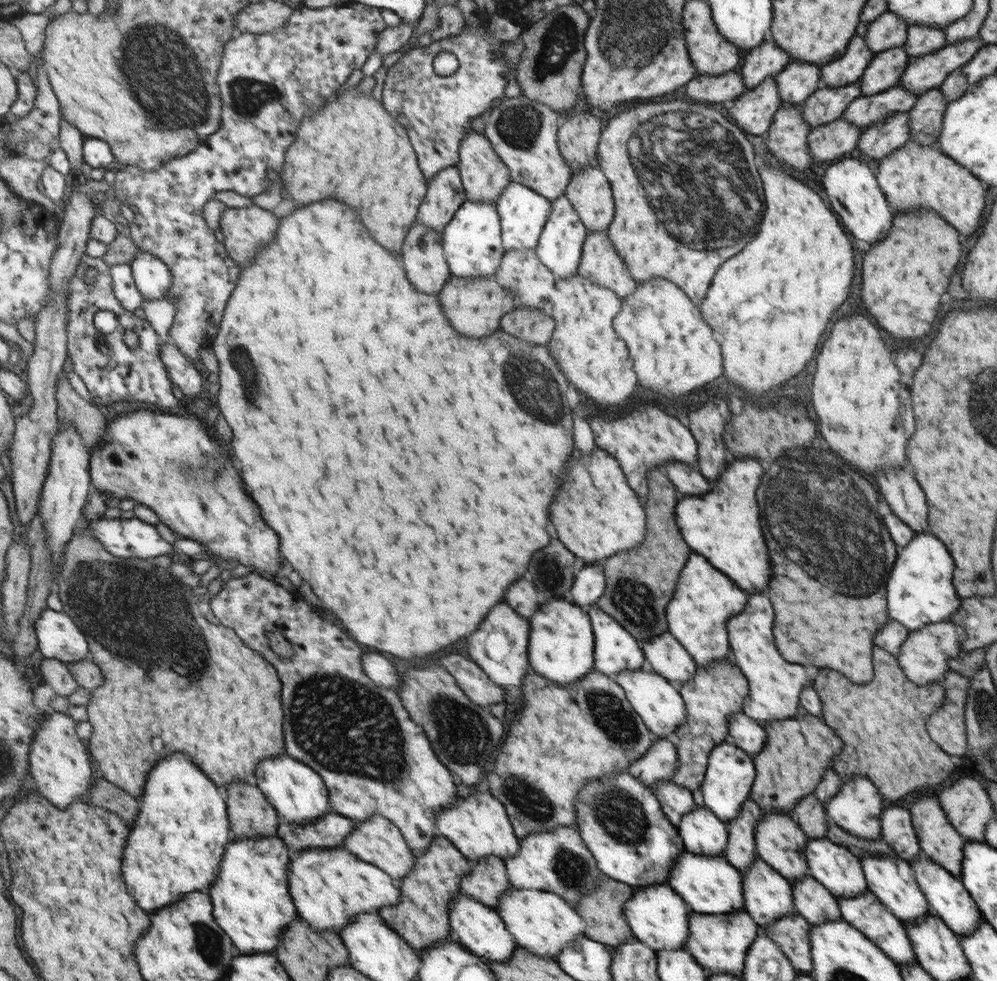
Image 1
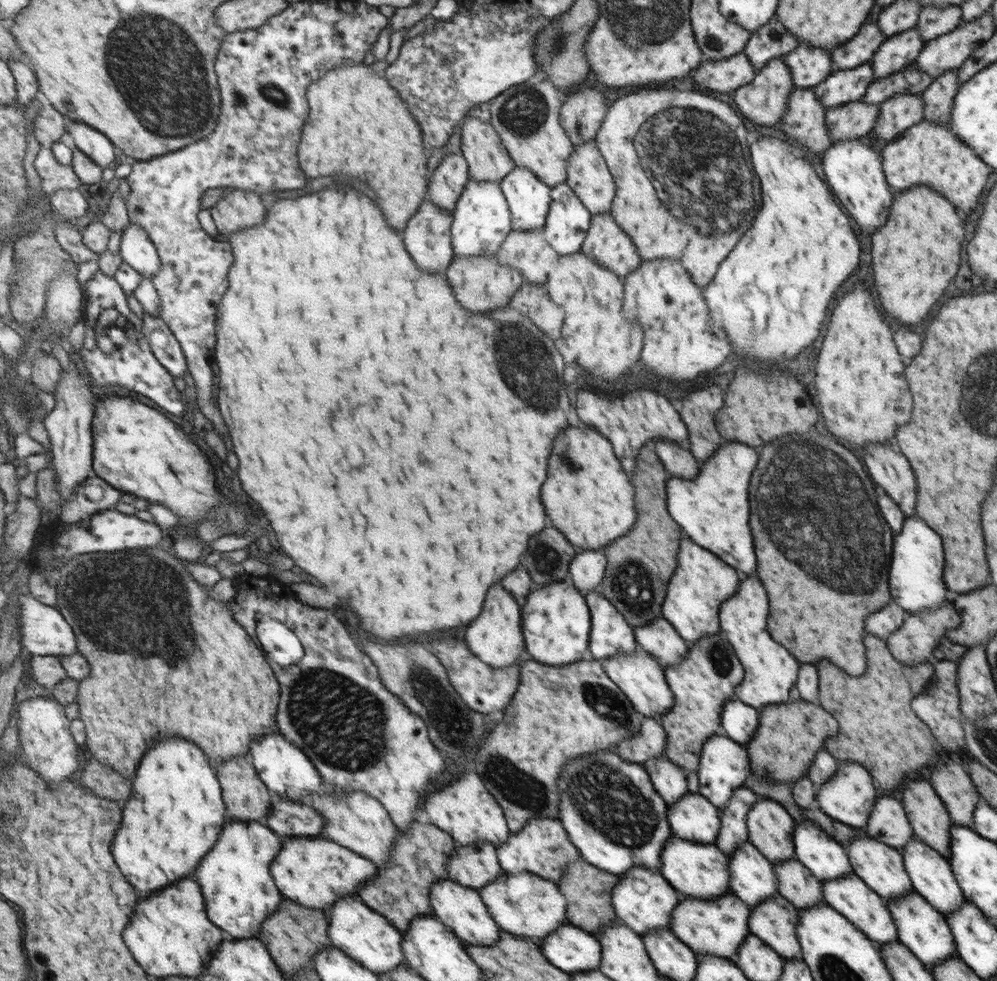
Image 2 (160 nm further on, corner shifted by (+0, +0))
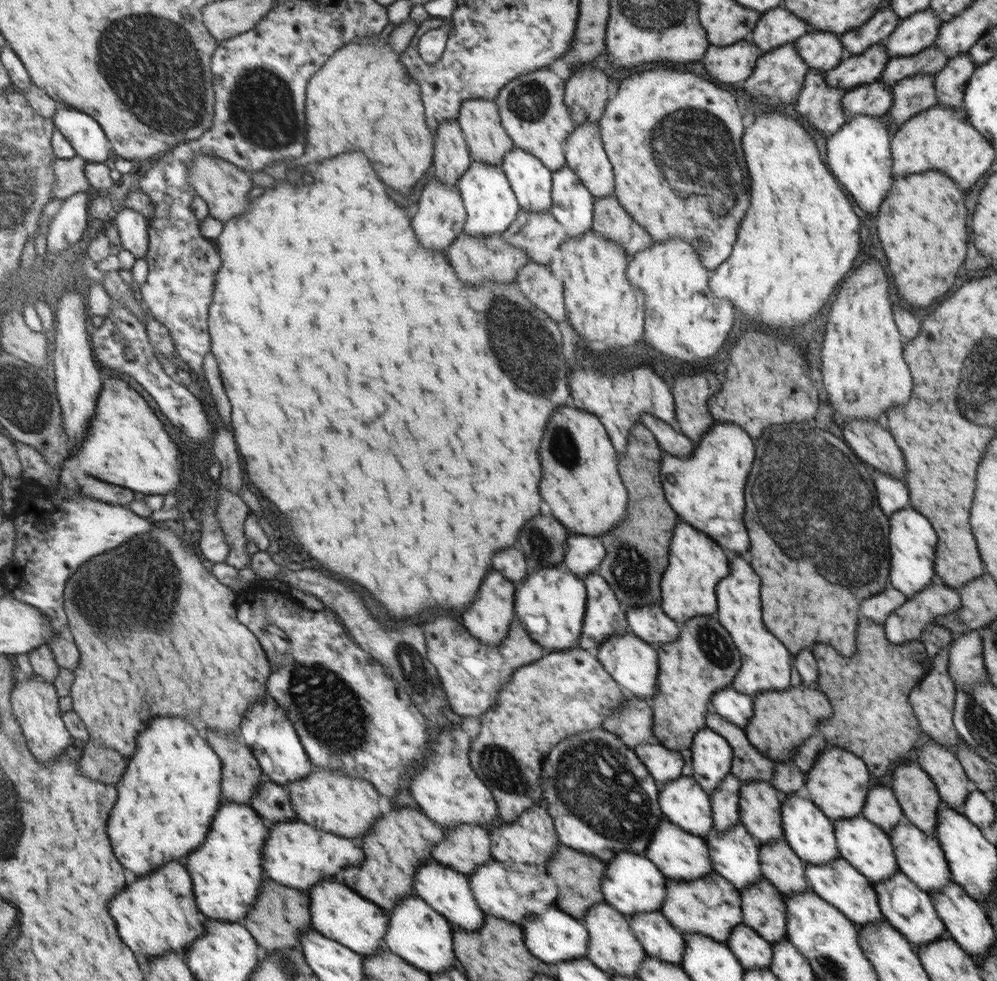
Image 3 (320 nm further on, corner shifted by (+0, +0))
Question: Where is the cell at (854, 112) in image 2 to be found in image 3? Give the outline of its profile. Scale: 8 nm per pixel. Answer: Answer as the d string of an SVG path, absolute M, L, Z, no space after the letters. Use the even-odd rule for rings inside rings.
M877 80L869 84L860 84L851 87L843 97L841 106L846 120L857 115L869 115L884 118L893 103L893 95L883 81Z

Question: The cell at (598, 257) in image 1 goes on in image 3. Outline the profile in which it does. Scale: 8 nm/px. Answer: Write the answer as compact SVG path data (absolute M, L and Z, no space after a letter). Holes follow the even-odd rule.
M614 194L595 198L592 211L595 234L623 246L627 260L652 243L650 234L625 212Z

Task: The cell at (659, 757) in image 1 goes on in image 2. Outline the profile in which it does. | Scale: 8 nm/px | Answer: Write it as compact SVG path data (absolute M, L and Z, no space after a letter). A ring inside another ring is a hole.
M653 717L640 720L640 727L636 733L621 739L616 744L617 752L625 756L630 763L639 763L644 768L645 762L655 757L663 757L667 746L667 733L659 721Z

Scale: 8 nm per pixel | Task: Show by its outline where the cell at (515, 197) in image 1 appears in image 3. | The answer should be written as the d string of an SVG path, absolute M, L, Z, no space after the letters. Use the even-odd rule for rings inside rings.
M511 148L500 165L509 181L520 208L526 211L547 211L549 208L549 169L529 151Z

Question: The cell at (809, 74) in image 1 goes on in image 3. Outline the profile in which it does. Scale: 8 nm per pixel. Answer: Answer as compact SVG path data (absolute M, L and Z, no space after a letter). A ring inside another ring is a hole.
M808 29L805 35L793 43L797 56L808 64L809 70L823 72L835 68L844 55L844 46L838 39L839 35L831 32L819 32Z

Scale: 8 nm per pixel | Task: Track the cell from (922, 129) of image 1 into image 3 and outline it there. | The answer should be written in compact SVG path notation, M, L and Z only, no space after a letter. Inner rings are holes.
M969 53L949 58L944 67L934 74L937 104L959 108L963 104L963 91L974 71Z

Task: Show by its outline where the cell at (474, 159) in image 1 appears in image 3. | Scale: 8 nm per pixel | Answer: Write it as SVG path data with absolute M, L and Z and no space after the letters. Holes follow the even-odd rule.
M467 100L457 119L464 130L472 158L481 164L500 166L513 143L501 124L497 104L489 100Z

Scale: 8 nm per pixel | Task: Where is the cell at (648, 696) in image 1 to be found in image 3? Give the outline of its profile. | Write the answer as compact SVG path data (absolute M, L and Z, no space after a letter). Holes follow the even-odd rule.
M629 631L608 636L608 639L597 648L595 656L623 691L648 702L656 691L656 676L659 674L659 654L656 653L652 645L640 640L637 635Z

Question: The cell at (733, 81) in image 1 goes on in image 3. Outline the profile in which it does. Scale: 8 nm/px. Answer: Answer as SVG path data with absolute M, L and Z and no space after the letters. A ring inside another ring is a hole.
M749 39L727 46L709 45L701 64L711 78L725 84L735 84L743 82L752 73L762 53Z

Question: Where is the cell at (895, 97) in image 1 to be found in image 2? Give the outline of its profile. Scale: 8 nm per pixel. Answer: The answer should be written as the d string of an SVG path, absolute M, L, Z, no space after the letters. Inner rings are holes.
M909 63L897 72L872 81L861 101L878 105L891 96L921 94L932 82L932 79L925 71L919 70L919 66L915 63Z

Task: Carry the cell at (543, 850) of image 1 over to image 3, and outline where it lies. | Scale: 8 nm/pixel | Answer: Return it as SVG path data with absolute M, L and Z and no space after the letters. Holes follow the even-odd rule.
M532 804L515 820L508 823L501 821L501 824L489 827L488 831L491 833L492 858L496 861L525 863L542 868L552 852L560 846L552 817L548 815L543 804Z

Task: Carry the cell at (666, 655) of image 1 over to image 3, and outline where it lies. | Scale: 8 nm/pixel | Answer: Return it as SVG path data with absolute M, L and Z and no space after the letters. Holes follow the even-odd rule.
M659 602L640 607L623 608L627 615L628 631L655 648L677 642L679 625L667 616Z

